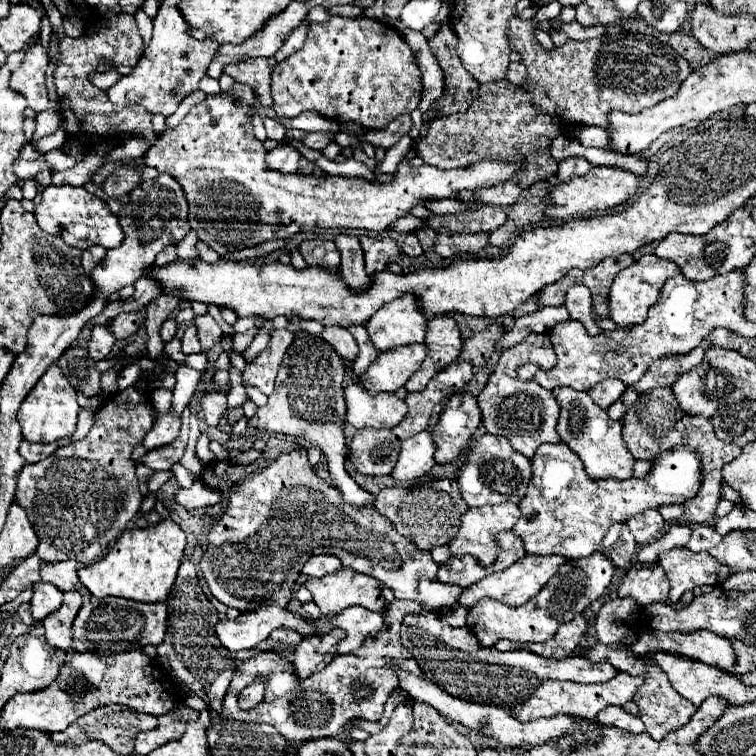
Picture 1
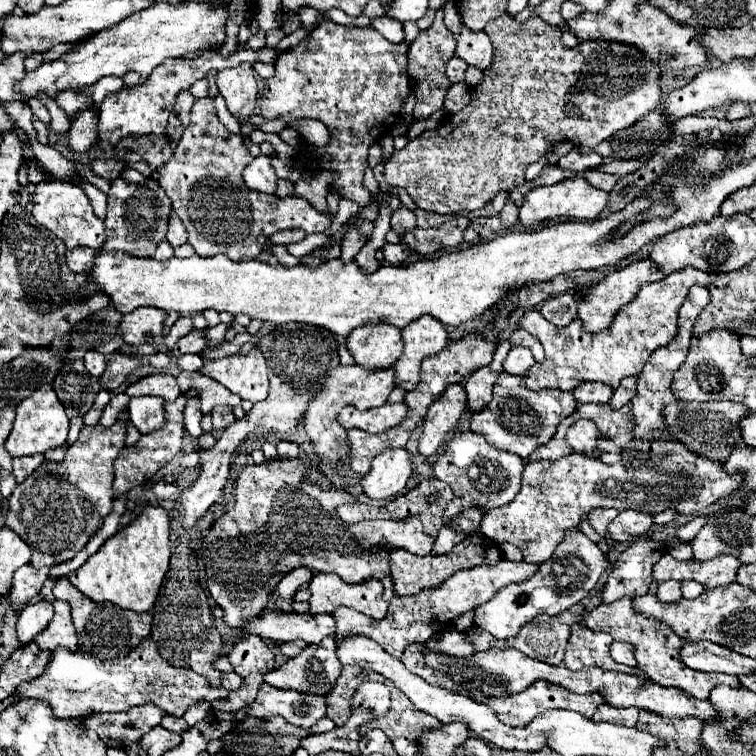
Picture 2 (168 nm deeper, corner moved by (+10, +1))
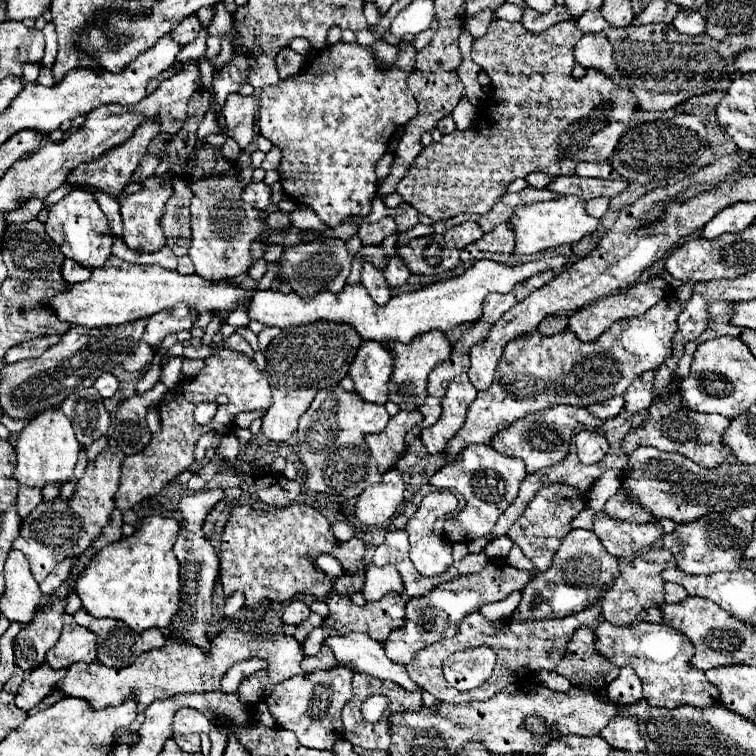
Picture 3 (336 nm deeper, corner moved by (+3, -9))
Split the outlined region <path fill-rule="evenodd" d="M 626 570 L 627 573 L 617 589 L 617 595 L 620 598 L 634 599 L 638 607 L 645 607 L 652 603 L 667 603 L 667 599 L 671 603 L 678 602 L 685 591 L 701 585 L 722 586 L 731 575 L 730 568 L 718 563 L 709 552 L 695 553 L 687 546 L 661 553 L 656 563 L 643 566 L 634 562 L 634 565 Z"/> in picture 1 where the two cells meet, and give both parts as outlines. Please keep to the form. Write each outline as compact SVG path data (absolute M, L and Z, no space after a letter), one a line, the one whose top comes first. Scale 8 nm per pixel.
M687 546L665 551L657 558L670 581L669 601L680 601L685 591L701 585L722 586L731 575L730 568L718 563L709 552L695 553Z
M634 562L634 565L626 570L627 573L617 589L620 598L634 599L638 607L667 603L670 581L660 565L652 563L643 566Z

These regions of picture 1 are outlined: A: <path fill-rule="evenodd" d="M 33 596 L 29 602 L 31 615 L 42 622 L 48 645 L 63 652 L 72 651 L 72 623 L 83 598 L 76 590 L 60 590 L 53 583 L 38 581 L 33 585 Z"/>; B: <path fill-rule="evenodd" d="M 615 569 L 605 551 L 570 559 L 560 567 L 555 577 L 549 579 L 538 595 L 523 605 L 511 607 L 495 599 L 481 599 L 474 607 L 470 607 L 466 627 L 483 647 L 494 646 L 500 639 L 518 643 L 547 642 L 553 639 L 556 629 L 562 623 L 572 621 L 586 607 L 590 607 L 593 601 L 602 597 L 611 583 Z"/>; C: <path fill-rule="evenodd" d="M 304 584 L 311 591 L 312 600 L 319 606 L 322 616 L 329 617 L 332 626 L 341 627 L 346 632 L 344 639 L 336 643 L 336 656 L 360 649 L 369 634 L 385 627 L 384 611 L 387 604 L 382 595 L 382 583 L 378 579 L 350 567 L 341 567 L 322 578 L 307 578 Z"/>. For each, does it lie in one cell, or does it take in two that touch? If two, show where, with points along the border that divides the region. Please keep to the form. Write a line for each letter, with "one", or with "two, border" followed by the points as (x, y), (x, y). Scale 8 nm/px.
A: two, border (63, 591), (62, 603), (42, 621)
B: one
C: two, border (383, 612), (355, 604), (329, 617)

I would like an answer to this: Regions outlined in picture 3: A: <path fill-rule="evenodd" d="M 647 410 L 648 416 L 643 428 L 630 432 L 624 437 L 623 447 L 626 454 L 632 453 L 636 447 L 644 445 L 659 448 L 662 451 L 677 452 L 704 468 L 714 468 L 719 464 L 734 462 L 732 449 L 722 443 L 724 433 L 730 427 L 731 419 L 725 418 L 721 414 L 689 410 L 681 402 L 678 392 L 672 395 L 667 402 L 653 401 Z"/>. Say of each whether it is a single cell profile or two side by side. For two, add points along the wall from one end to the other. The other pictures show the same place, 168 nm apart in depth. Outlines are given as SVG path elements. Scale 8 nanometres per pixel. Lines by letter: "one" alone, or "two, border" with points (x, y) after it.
A: one

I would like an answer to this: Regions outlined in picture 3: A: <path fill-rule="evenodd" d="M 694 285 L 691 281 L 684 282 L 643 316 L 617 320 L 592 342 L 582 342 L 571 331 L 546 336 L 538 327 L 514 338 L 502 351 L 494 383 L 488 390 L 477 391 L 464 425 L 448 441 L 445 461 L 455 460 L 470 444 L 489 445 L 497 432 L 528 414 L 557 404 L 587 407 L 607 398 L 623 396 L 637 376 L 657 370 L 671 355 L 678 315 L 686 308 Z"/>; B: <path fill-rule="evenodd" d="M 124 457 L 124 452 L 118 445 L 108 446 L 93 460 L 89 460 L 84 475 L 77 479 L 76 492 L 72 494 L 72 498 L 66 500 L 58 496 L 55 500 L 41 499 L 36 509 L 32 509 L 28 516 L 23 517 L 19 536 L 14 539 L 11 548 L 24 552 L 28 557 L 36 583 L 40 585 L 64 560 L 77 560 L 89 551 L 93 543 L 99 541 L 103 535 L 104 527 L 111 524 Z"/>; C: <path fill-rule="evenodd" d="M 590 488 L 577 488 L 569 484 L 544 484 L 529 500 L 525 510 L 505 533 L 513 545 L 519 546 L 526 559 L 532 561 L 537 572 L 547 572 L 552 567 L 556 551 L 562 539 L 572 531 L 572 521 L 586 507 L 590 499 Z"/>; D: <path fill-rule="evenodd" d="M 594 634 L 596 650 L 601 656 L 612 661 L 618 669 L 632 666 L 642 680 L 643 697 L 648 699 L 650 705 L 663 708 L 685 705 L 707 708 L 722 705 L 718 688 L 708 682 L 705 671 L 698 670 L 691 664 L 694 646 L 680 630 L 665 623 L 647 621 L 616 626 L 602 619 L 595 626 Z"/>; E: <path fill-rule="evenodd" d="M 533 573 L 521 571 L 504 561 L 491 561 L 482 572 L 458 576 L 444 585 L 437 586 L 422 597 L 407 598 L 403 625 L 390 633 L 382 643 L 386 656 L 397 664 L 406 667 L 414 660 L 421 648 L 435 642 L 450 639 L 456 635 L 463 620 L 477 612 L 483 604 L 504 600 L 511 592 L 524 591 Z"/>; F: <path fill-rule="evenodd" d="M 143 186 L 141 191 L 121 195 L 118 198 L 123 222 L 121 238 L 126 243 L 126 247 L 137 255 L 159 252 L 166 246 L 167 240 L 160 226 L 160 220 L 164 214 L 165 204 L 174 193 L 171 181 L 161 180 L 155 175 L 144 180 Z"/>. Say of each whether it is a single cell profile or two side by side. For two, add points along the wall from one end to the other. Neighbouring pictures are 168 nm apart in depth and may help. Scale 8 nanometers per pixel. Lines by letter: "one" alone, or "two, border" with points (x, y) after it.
A: one
B: one
C: one
D: one
E: one
F: one

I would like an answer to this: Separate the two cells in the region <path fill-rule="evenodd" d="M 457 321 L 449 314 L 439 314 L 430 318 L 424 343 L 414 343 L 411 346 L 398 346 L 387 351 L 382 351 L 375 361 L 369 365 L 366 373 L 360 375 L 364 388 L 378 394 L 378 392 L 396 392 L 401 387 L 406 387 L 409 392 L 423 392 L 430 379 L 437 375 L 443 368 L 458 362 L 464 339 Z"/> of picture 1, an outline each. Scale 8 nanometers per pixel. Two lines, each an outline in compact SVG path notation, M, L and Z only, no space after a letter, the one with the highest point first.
M439 314L430 318L424 343L428 346L428 354L421 368L405 383L409 392L423 392L430 379L443 368L458 362L464 339L457 321L449 314Z
M425 343L382 351L369 365L367 372L360 375L360 380L372 394L396 392L421 368L427 354L428 346Z

